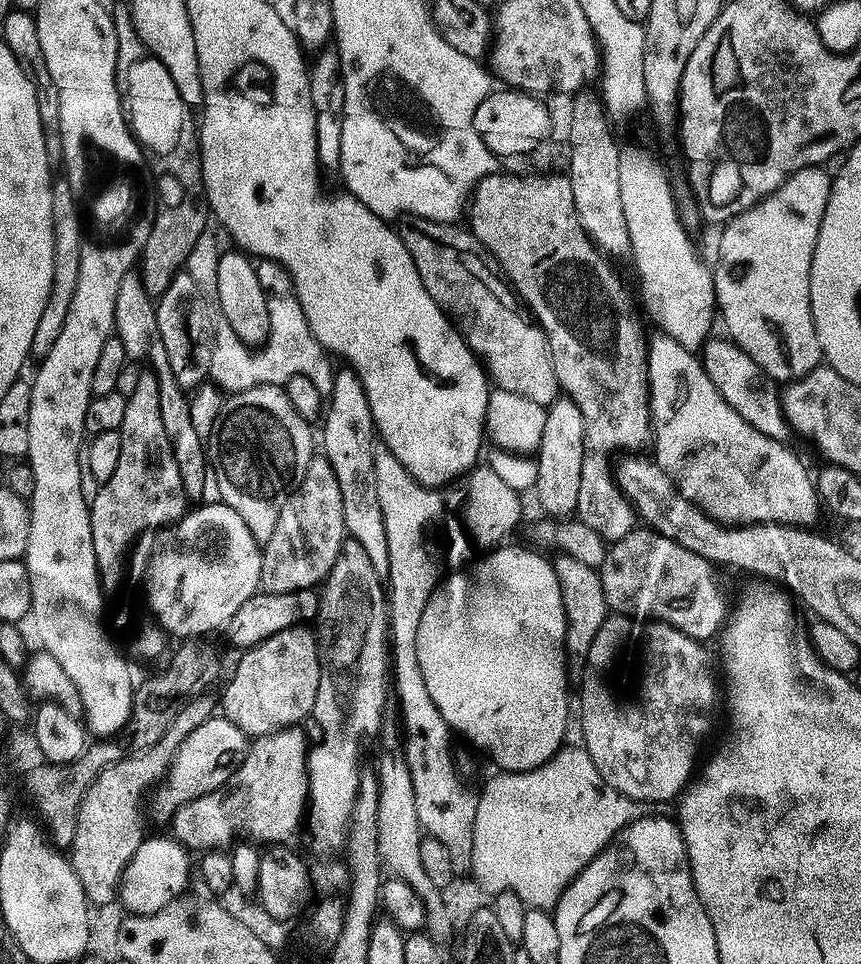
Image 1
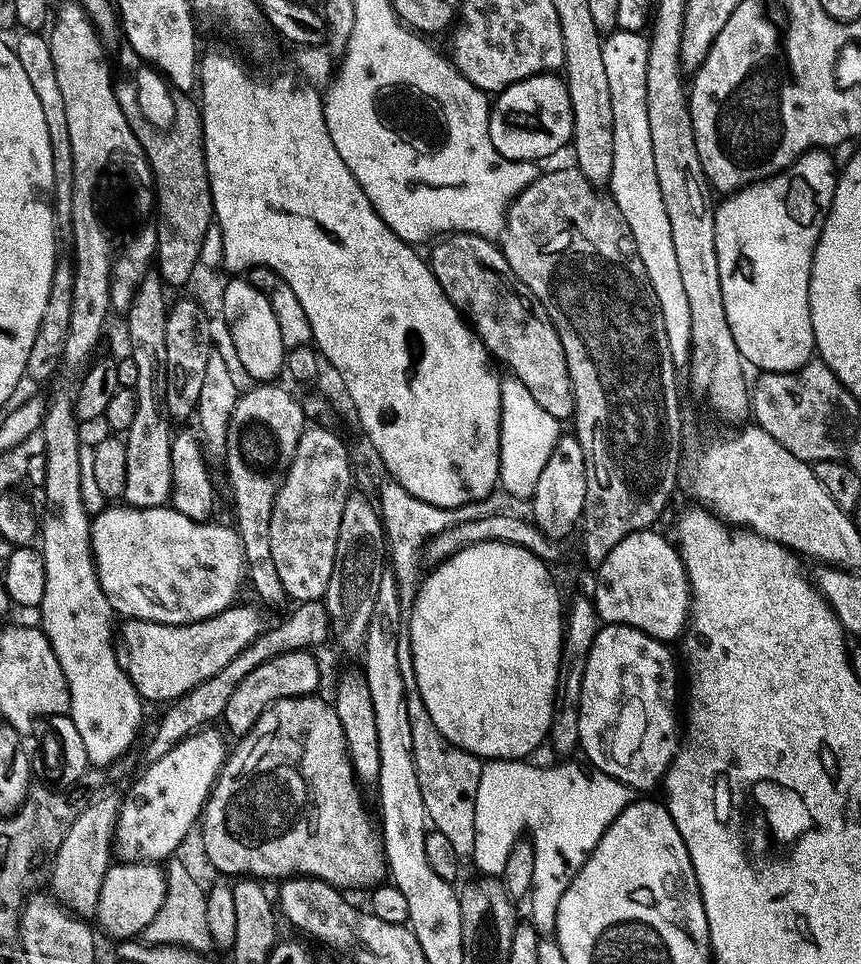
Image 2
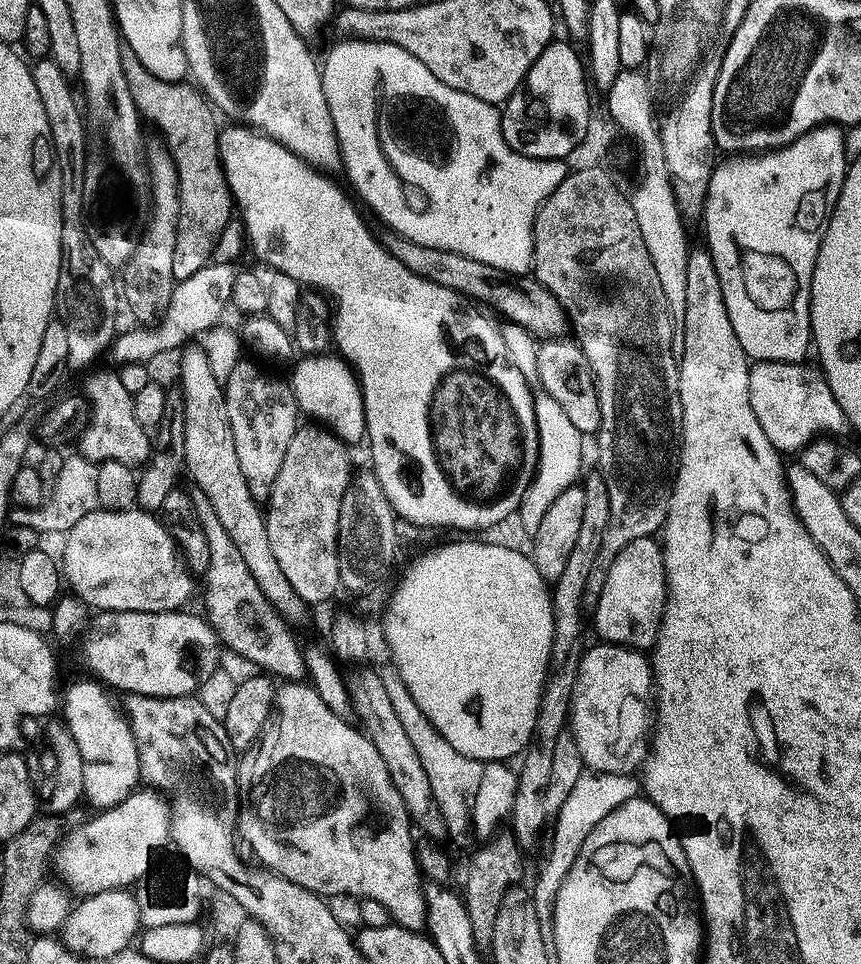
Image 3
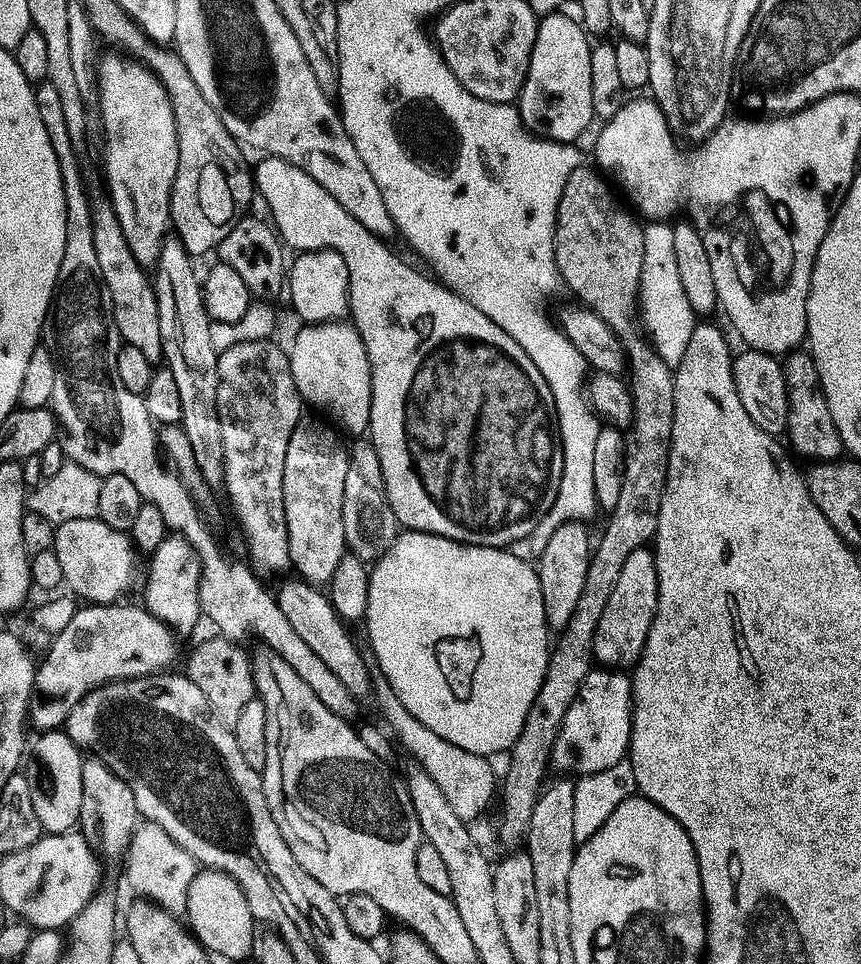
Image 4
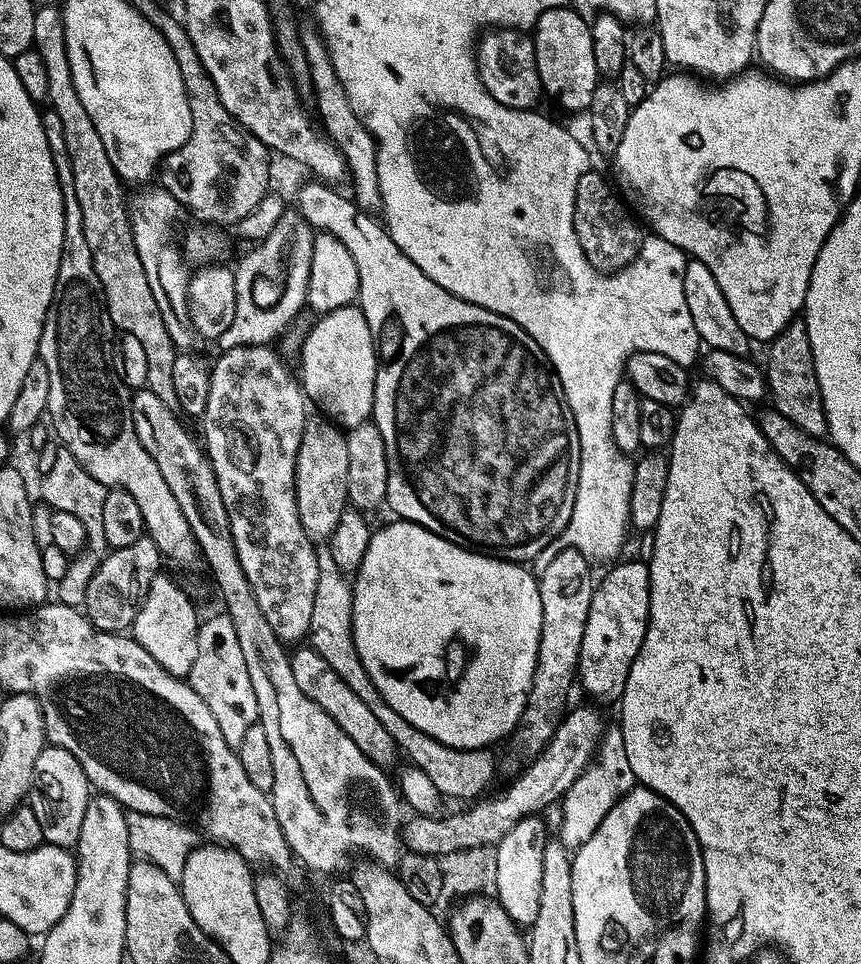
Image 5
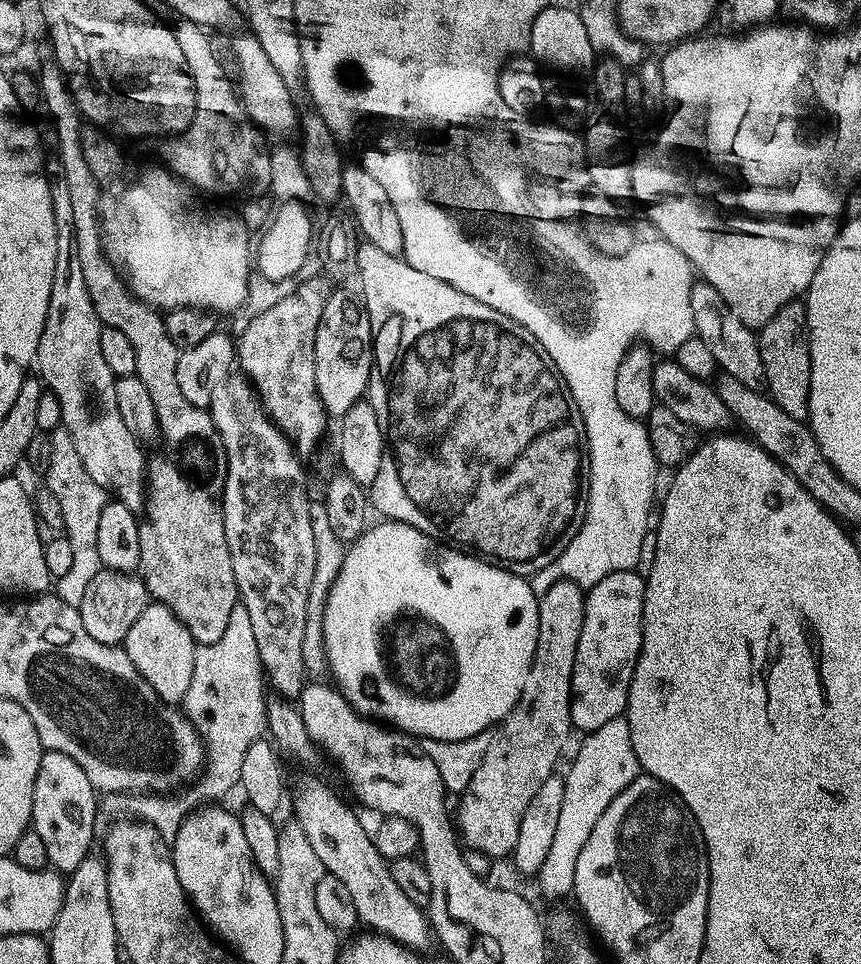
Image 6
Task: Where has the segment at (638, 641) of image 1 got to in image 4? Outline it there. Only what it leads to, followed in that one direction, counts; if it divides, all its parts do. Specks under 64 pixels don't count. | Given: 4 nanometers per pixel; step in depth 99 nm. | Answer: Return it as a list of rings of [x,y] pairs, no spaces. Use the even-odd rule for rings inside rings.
[[[593,670],[582,682],[570,714],[560,731],[559,747],[569,748],[576,759],[576,768],[584,776],[625,763],[632,750],[632,713],[634,711],[634,680],[620,670]]]

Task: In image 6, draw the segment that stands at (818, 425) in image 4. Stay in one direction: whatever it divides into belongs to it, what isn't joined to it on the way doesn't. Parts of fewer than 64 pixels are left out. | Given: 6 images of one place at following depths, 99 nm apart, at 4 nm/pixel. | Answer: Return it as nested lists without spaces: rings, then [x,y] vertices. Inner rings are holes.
[[[793,302],[782,306],[782,310],[778,310],[778,314],[774,314],[774,318],[770,318],[770,322],[762,329],[759,342],[767,395],[778,406],[782,406],[790,418],[807,421],[812,381],[812,343],[808,329],[807,303]]]

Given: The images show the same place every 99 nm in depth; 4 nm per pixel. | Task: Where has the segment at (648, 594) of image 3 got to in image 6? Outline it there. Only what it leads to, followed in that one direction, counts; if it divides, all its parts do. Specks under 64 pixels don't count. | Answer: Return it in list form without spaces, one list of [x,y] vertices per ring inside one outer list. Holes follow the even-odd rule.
[[[639,571],[610,574],[587,593],[586,622],[572,679],[572,727],[577,733],[597,732],[627,713],[630,686],[644,649],[646,580],[640,575]]]

